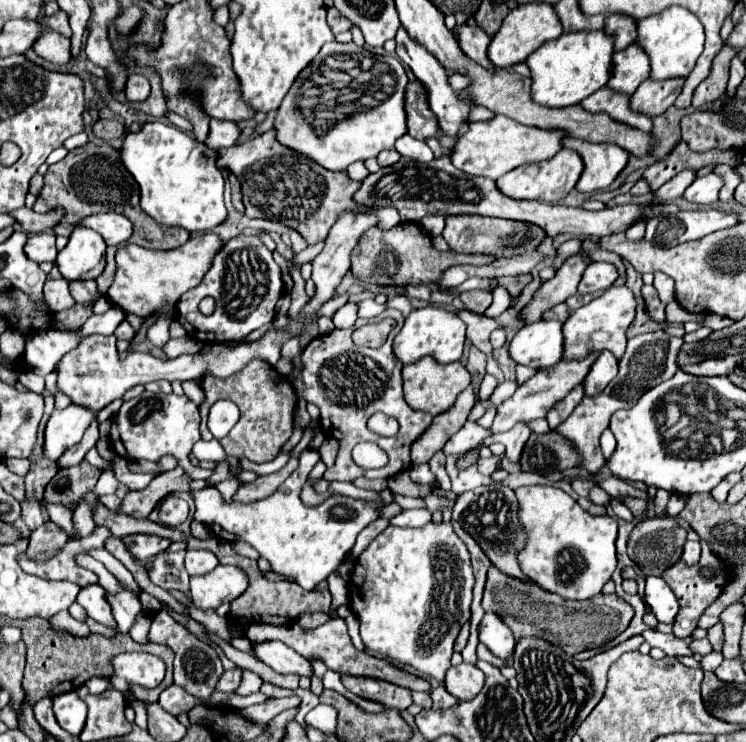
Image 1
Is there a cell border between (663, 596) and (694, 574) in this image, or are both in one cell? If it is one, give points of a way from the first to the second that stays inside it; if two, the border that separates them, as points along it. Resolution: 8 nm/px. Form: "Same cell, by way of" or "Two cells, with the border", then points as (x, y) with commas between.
Two cells, with the border (661, 576), (671, 588), (671, 591), (673, 591), (675, 597), (677, 597), (680, 605), (679, 614), (671, 627)

